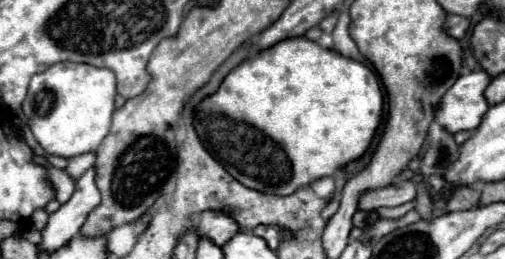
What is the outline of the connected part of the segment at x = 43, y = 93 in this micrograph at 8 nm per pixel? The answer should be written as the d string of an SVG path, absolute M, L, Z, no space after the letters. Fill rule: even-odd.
M58 62L30 80L22 112L28 118L36 142L46 154L74 158L100 146L110 130L116 98L116 76L108 68Z

